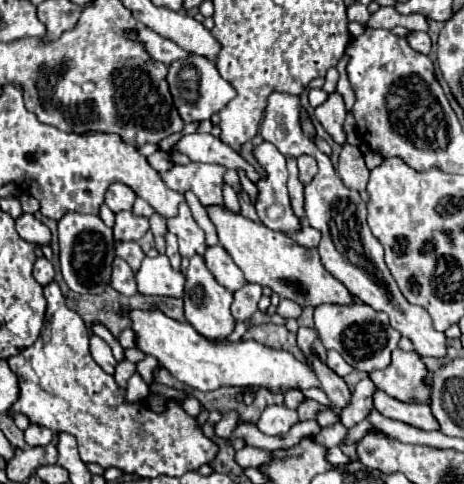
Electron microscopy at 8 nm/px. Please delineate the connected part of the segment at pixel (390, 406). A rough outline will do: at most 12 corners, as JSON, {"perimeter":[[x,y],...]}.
{"perimeter":[[384,391],[374,407],[384,417],[422,431],[440,429],[428,405],[402,403]]}

